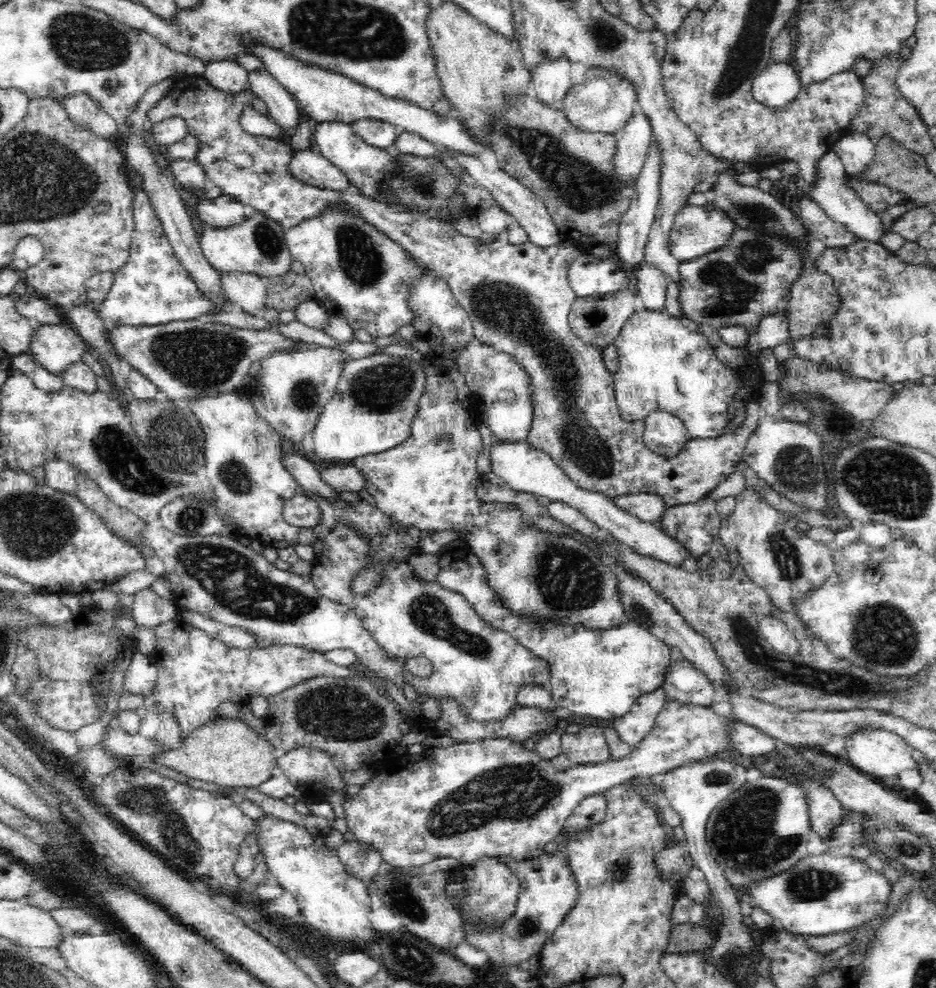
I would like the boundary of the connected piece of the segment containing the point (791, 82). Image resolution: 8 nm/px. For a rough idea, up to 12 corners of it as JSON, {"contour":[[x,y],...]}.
{"contour":[[787,59],[754,77],[760,104],[786,109],[802,85]]}

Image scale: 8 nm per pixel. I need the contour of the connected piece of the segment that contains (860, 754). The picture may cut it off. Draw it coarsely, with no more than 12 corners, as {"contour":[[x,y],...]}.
{"contour":[[858,728],[846,760],[884,781],[917,768],[916,751],[896,733]]}

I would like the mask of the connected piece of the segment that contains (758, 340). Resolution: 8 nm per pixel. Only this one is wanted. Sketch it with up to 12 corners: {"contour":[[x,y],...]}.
{"contour":[[785,311],[766,314],[748,336],[750,354],[789,339]]}

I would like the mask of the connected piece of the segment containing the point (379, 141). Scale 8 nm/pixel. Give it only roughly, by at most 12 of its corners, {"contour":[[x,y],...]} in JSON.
{"contour":[[383,120],[350,126],[366,144],[394,148],[399,129]]}

